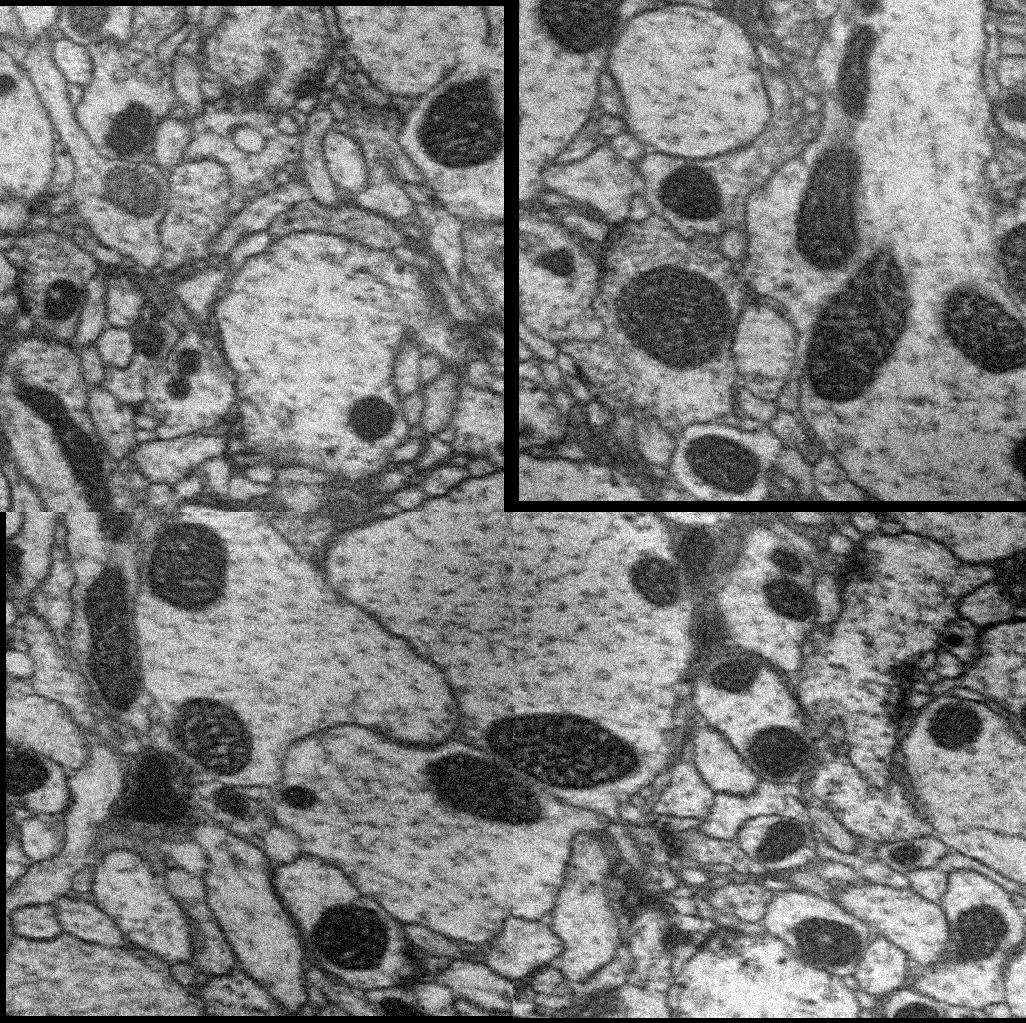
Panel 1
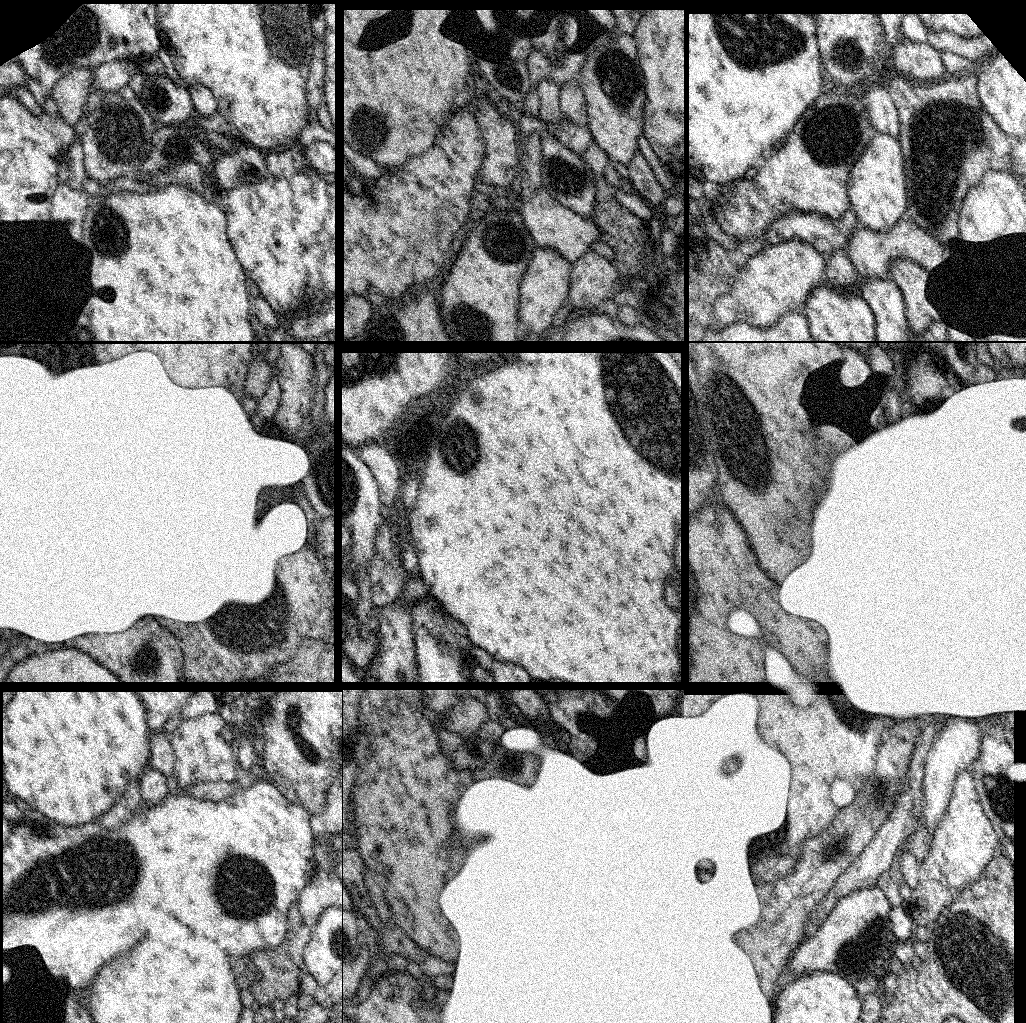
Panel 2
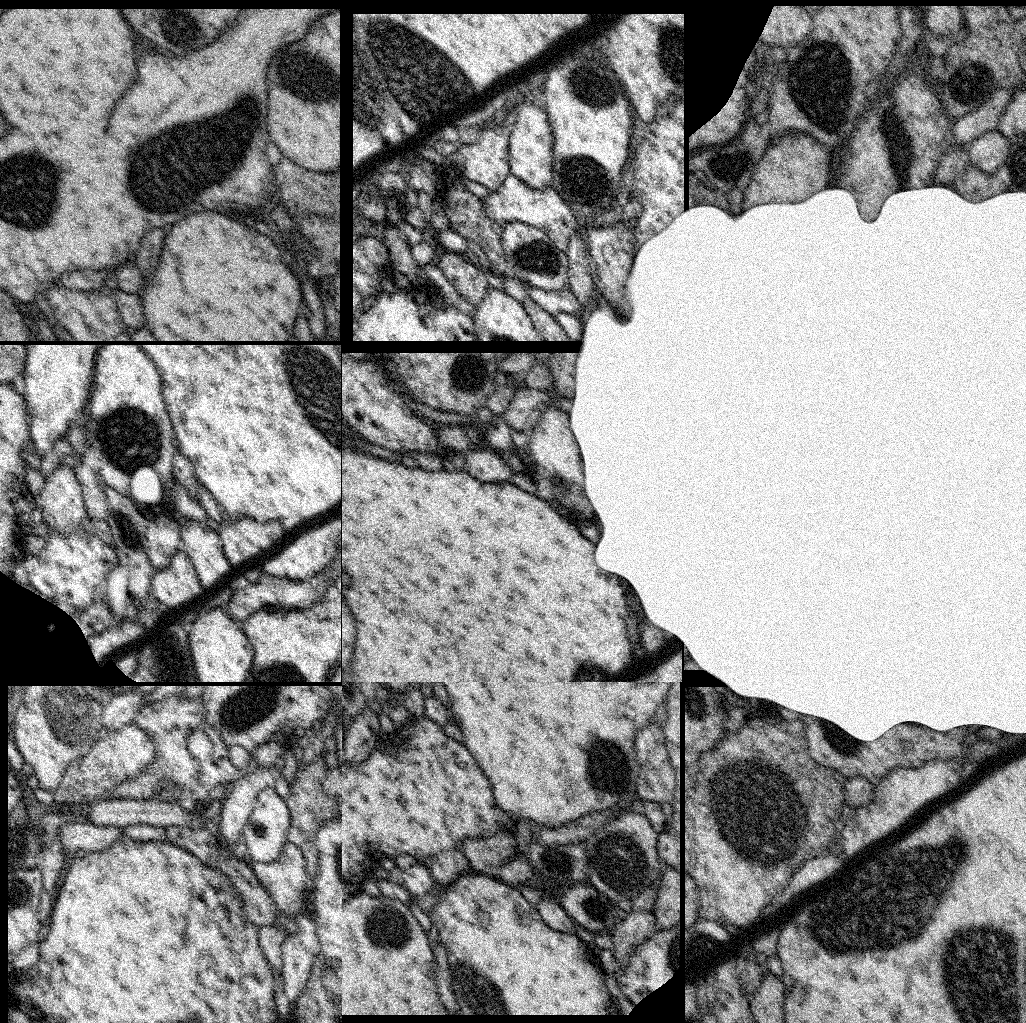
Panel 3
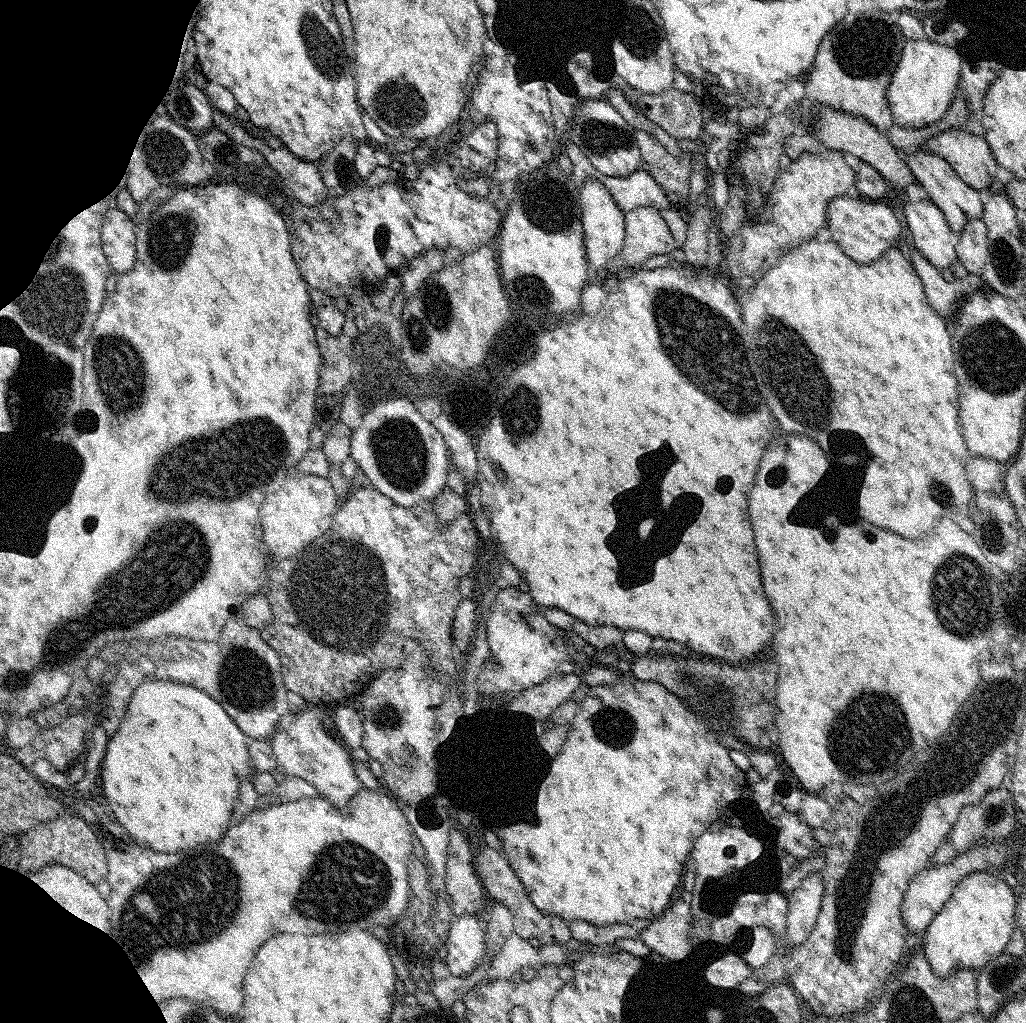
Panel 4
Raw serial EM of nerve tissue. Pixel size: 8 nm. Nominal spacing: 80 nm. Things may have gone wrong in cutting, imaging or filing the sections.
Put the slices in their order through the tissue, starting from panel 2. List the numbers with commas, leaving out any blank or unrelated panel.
2, 3, 1, 4

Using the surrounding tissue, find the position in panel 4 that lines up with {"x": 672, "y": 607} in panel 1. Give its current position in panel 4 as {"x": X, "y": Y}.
{"x": 529, "y": 383}

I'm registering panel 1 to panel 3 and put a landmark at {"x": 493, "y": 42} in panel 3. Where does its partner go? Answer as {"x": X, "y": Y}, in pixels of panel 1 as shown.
{"x": 582, "y": 676}

